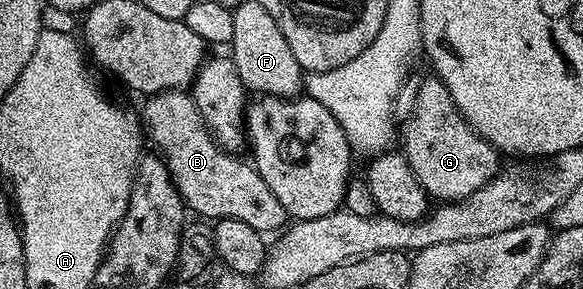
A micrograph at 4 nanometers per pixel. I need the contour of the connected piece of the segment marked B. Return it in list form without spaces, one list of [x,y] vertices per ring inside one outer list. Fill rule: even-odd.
[[[167,89],[164,93],[147,96],[143,101],[146,102],[142,105],[140,121],[148,134],[149,144],[151,141],[159,149],[155,150],[166,162],[170,178],[191,214],[219,221],[236,219],[248,223],[248,227],[263,235],[277,234],[287,224],[280,199],[272,195],[268,183],[260,179],[253,164],[246,162],[245,165],[238,155],[218,145],[189,92]]]

